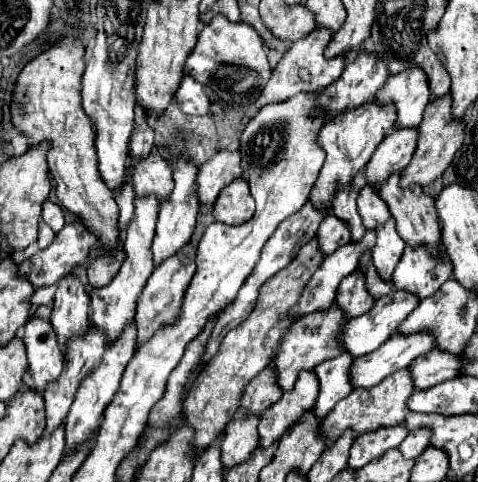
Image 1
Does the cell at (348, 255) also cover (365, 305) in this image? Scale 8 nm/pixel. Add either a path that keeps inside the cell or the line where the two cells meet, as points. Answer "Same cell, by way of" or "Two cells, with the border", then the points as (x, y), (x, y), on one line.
Two cells, with the border (335, 302), (337, 288), (339, 287), (339, 284), (343, 281), (343, 278), (345, 278), (345, 276), (350, 276), (351, 272), (354, 272), (359, 267)

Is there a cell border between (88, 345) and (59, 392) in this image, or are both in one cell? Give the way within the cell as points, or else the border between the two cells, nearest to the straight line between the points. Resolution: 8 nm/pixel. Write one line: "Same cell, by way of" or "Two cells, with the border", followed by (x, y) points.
Same cell, by way of (77, 350)

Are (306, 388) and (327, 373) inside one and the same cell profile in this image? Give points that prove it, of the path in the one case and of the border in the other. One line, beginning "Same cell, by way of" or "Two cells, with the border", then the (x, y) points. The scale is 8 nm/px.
Two cells, with the border (313, 409), (314, 405), (316, 404), (316, 397), (319, 397), (319, 383), (317, 382), (314, 370)

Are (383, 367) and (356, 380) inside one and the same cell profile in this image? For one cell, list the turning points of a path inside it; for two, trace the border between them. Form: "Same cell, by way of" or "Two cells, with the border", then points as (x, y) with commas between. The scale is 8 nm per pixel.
Same cell, by way of (370, 374)

